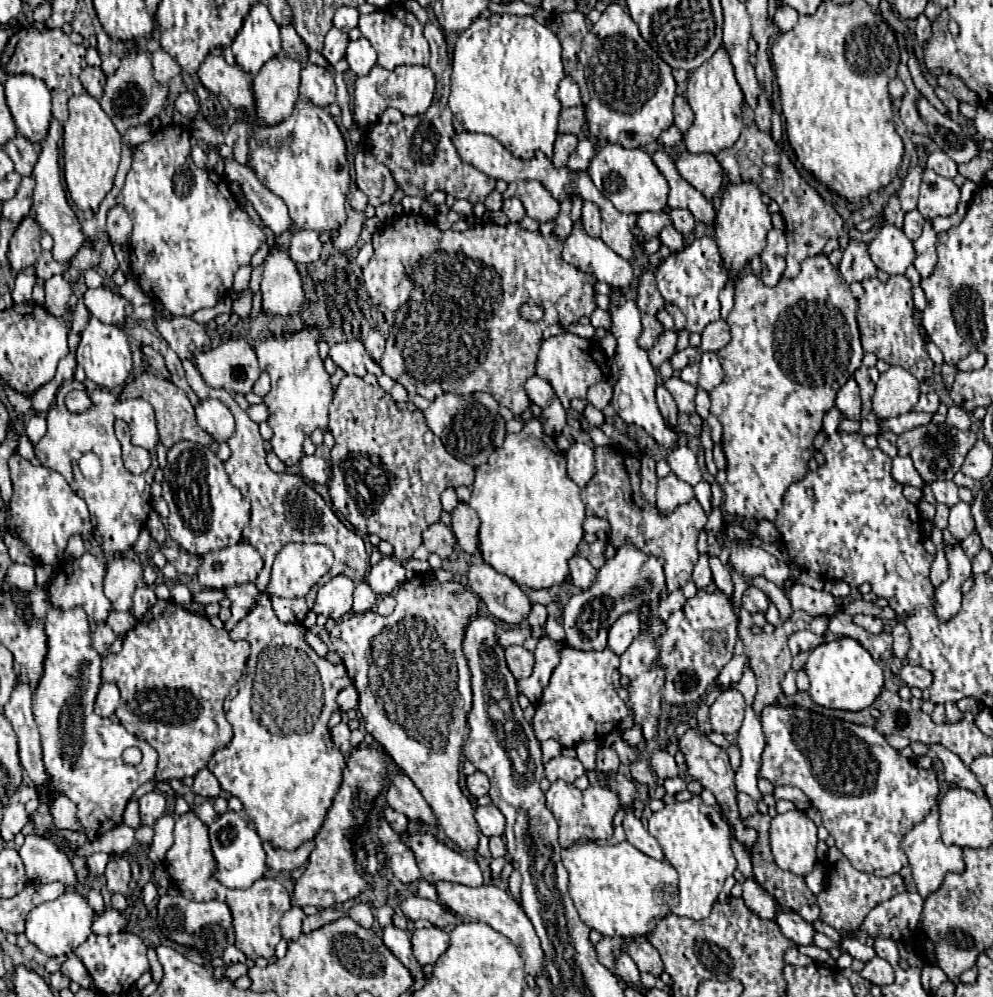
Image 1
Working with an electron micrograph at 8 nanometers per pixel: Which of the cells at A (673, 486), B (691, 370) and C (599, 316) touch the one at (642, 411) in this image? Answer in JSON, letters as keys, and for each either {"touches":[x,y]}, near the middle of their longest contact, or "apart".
{"A":"apart","B":"apart","C":{"touches":[609,319]}}

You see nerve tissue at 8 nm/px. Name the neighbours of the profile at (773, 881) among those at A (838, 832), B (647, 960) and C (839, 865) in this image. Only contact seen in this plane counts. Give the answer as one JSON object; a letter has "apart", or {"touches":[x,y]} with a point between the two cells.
{"A":"apart","B":"apart","C":{"touches":[817,905]}}

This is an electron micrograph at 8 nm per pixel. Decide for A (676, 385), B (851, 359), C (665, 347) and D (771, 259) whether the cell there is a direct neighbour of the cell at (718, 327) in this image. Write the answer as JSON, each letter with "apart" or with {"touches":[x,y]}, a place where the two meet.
{"A":"apart","B":{"touches":[730,335]},"C":"apart","D":"apart"}

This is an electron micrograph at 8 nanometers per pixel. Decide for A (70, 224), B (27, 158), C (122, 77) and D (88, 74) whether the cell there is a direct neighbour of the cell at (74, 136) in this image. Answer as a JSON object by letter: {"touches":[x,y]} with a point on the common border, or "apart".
{"A":{"touches":[62,179]},"B":"apart","C":{"touches":[109,118]},"D":{"touches":[91,95]}}

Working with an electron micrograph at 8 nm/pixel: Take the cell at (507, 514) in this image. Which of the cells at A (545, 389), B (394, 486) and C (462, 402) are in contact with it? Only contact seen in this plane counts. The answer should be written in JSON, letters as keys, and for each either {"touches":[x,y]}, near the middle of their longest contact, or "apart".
{"A":{"touches":[537,405]},"B":{"touches":[474,478]},"C":{"touches":[492,451]}}

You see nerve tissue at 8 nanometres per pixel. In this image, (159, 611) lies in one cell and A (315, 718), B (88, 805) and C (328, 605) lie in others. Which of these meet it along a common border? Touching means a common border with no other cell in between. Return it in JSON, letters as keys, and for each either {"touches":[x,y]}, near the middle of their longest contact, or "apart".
{"A":{"touches":[222,747]},"B":{"touches":[145,741]},"C":"apart"}

